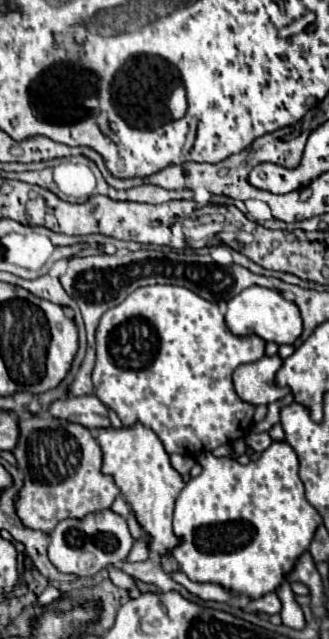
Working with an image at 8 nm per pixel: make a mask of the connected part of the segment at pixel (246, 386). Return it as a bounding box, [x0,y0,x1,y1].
[234,355,288,407]

